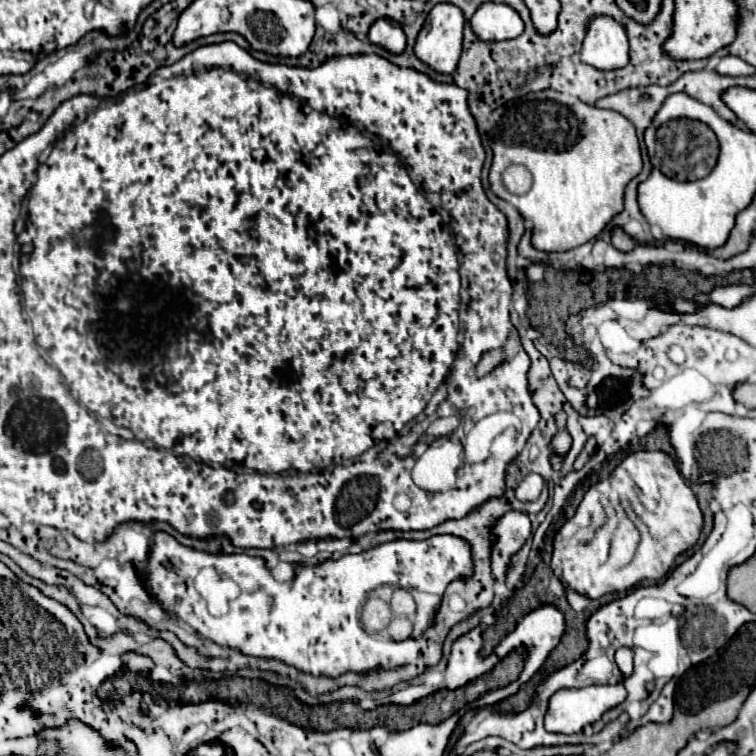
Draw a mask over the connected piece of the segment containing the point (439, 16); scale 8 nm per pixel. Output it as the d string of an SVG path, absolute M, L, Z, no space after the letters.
M437 3L417 35L415 55L437 73L451 73L457 67L463 43L465 17L457 5Z

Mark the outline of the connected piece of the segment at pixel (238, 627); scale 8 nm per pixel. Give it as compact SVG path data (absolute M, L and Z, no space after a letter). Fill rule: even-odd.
M167 533L155 535L155 545L149 553L149 559L145 563L145 583L165 601L165 605L177 613L185 623L189 623L195 631L205 635L207 639L239 649L247 655L255 657L273 657L281 659L305 673L313 675L331 675L337 677L345 671L369 671L373 667L399 667L405 663L411 663L419 653L419 641L417 639L405 639L405 641L393 641L383 639L377 635L369 635L363 631L361 625L361 607L365 605L367 593L375 591L381 585L393 585L407 591L425 591L443 595L445 587L457 579L457 577L469 577L471 575L471 553L469 545L453 535L435 535L427 541L391 541L383 543L379 547L373 547L369 551L363 551L359 555L345 555L339 561L325 561L317 567L303 567L295 573L295 577L289 583L279 583L273 579L269 569L263 567L263 561L259 557L249 555L211 555L211 553L199 553L189 547L183 547ZM203 567L213 567L219 575L227 575L233 579L241 593L237 599L229 601L229 615L227 617L211 617L207 613L207 607L201 599L201 595L193 589L193 579Z

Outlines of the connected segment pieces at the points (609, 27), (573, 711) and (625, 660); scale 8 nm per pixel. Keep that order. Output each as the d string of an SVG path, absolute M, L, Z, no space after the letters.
M593 17L583 39L581 61L597 69L619 69L629 61L627 33L613 17Z
M623 683L617 685L591 685L583 689L559 689L549 699L549 709L545 715L545 729L553 733L579 733L587 723L595 723L607 709L619 705L627 691Z
M621 647L617 653L615 653L615 663L621 671L623 677L629 677L631 671L633 671L633 651L629 647Z

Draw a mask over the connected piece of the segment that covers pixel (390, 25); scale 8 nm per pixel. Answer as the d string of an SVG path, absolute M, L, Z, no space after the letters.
M387 17L377 19L371 25L367 39L375 45L385 47L391 53L403 53L403 49L405 49L405 33L403 33L401 25L397 25L397 21L389 21Z

